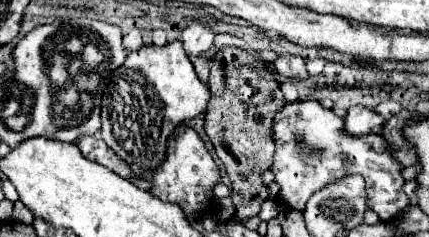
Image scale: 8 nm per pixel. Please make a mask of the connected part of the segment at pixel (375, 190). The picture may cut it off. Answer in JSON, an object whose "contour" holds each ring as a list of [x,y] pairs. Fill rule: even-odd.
{"contour":[[[293,101],[285,103],[277,111],[273,123],[275,157],[269,171],[275,175],[279,185],[279,199],[283,209],[305,211],[305,203],[321,187],[343,179],[345,175],[363,175],[369,195],[369,209],[373,209],[381,221],[395,219],[407,205],[409,199],[403,193],[401,165],[391,159],[385,139],[377,133],[353,137],[343,129],[343,117],[337,117],[331,109],[321,107],[319,101]]]}

